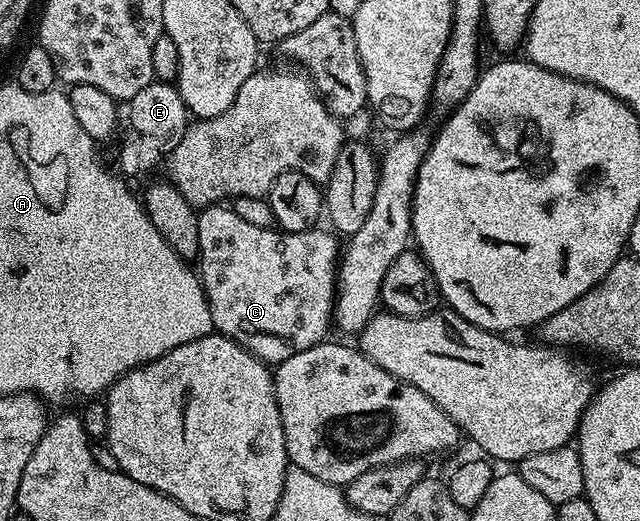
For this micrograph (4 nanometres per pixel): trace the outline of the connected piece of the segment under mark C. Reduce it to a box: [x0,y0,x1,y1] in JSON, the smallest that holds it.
[197,204,340,366]

